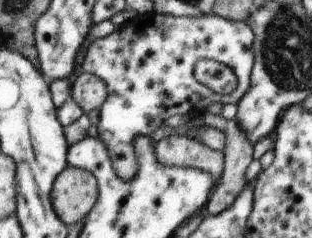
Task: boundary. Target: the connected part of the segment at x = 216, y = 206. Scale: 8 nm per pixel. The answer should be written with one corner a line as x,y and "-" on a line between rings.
206,110
198,112
192,119
197,119
202,125
217,128
225,134
225,147
222,150
223,153
223,170
222,176
216,183
216,188
212,191
211,198
208,204
205,206
204,214
215,215
222,213
224,209
227,209
235,202
235,198
239,196
246,184
245,174
247,172
247,166
251,164
252,154
254,152
254,146
245,137
243,131
239,128
239,124
232,120
227,121
219,115
213,115

